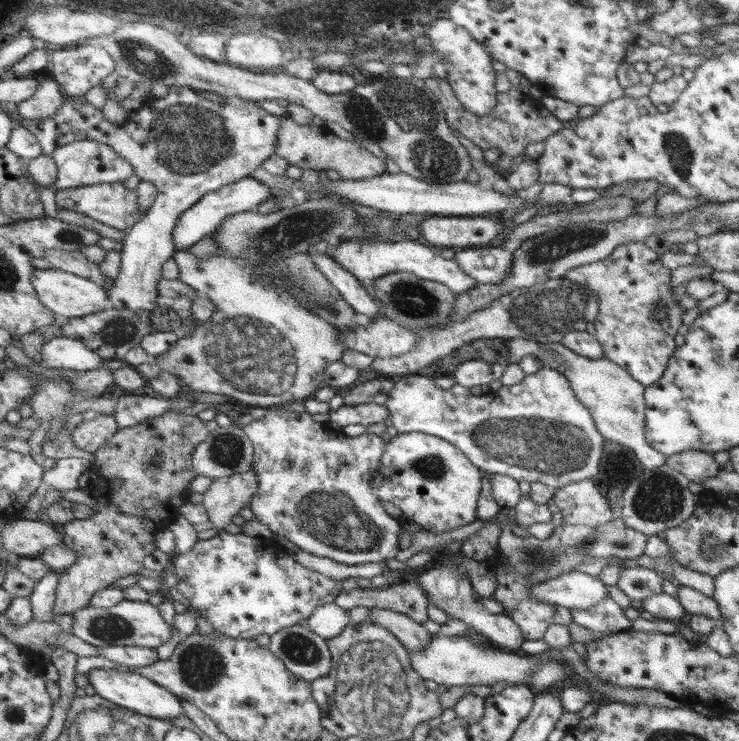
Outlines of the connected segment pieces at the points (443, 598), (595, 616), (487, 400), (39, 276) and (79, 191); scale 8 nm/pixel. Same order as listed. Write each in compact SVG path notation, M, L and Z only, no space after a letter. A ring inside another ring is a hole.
M443 564L439 568L424 571L424 574L419 576L416 581L428 591L433 604L449 614L449 616L454 615L454 618L473 626L473 630L486 636L488 642L494 647L511 651L512 649L520 649L522 644L524 644L525 640L522 637L519 626L514 623L514 620L504 614L504 612L493 614L486 610L475 599L475 591L472 589L470 580L462 575L462 573L454 571Z
M609 596L590 605L588 609L571 610L572 621L578 626L594 632L623 632L630 629L631 622L624 610Z
M544 366L534 374L526 375L518 384L502 385L496 391L485 389L478 395L469 396L456 395L452 389L442 389L432 376L412 374L398 378L389 394L387 405L392 411L393 426L399 434L420 432L449 440L482 472L503 474L518 481L542 482L555 490L579 480L592 479L600 471L605 440L597 432L589 410L576 398L570 382L556 369ZM470 442L476 442L474 450L484 450L488 454L476 454L470 450Z
M36 269L32 270L33 284L37 289L41 301L54 310L61 318L80 318L89 314L96 314L111 307L108 290L96 281L86 279L84 276L77 276L76 273L66 272L66 269Z
M124 183L96 184L95 186L58 190L57 204L60 209L72 210L90 216L103 224L122 230L130 230L145 216L141 212L137 190L128 190Z

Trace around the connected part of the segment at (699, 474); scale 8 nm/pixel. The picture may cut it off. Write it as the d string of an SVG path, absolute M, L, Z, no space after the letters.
M688 450L680 454L666 457L666 465L681 472L690 482L703 482L707 478L716 476L721 466L714 460L710 452Z

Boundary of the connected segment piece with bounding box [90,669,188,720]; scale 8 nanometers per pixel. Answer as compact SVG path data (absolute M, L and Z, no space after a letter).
M94 669L90 672L90 680L97 691L97 695L113 701L116 705L132 710L138 715L143 714L162 720L188 716L185 702L176 693L170 692L169 689L157 684L154 680L150 680L150 678L146 678L146 676L135 674L134 672L120 672L117 669Z

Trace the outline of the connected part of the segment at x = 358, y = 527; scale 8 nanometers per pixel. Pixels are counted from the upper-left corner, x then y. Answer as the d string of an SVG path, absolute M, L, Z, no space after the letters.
M267 408L263 419L253 420L244 430L257 450L253 470L258 472L260 490L251 506L259 521L303 550L336 562L368 564L398 556L400 536L406 529L400 519L386 512L376 493L378 471L388 450L387 436L365 433L350 438L343 431L337 432L331 424L316 422L308 410L299 413L288 408Z

